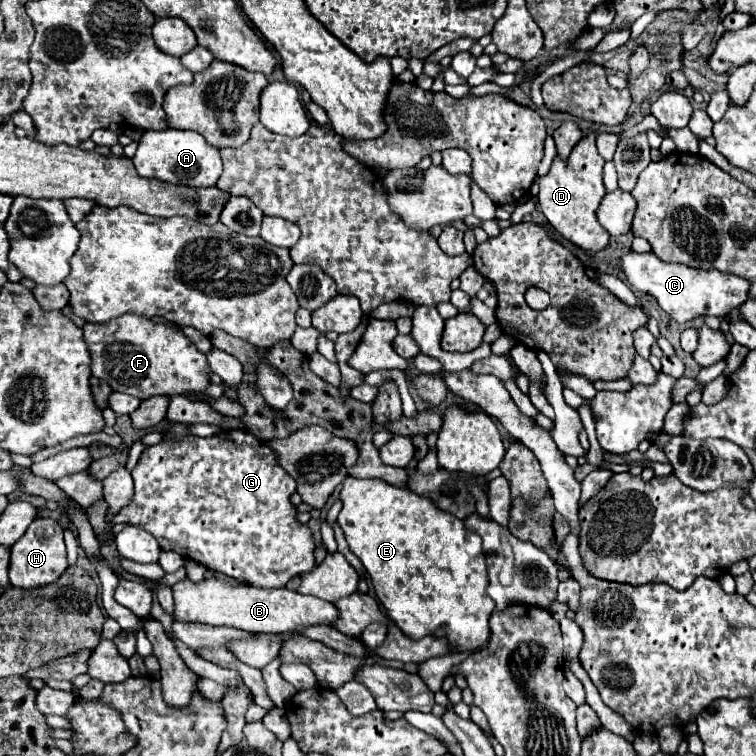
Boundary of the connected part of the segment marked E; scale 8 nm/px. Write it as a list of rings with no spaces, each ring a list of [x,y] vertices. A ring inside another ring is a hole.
[[[345,478],[343,482],[343,488],[341,488],[341,494],[339,494],[341,502],[343,502],[343,508],[339,512],[339,518],[337,518],[337,524],[341,526],[343,534],[345,534],[345,540],[349,544],[349,550],[363,562],[371,582],[373,582],[373,588],[375,588],[375,596],[377,600],[383,604],[383,608],[387,610],[387,616],[411,638],[423,638],[439,628],[445,628],[447,630],[447,638],[453,642],[453,646],[457,644],[457,648],[463,652],[463,650],[475,650],[479,646],[483,646],[487,640],[489,640],[489,616],[493,612],[493,600],[491,596],[487,594],[487,584],[489,584],[489,578],[487,578],[487,566],[485,566],[485,554],[483,554],[483,548],[481,548],[481,538],[473,532],[469,532],[465,526],[463,526],[463,520],[439,510],[431,500],[423,498],[423,496],[417,496],[415,492],[411,490],[405,490],[405,488],[397,488],[397,486],[391,486],[391,484],[385,484],[383,480],[377,480],[377,478]]]

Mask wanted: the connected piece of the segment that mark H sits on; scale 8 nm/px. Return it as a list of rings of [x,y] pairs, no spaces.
[[[35,518],[27,532],[11,546],[9,582],[17,588],[37,588],[55,582],[67,570],[67,550],[63,542],[63,528],[53,518]]]

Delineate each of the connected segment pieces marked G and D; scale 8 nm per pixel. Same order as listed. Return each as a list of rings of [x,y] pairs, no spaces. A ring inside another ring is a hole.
[[[221,432],[211,438],[189,436],[177,444],[147,446],[135,466],[133,502],[125,506],[113,524],[133,524],[153,534],[163,550],[175,550],[183,558],[191,558],[205,568],[223,572],[225,576],[245,580],[259,588],[283,588],[295,576],[315,568],[315,542],[311,530],[297,522],[297,512],[289,500],[295,492],[295,480],[277,464],[269,452],[269,444],[251,436],[251,432]]]
[[[589,132],[571,150],[567,160],[555,156],[549,172],[545,176],[537,178],[537,184],[539,184],[537,198],[541,202],[541,210],[543,210],[545,218],[549,220],[549,224],[565,240],[569,240],[585,250],[591,250],[591,252],[605,248],[609,242],[609,232],[597,222],[597,216],[595,216],[595,212],[605,196],[605,186],[603,186],[603,178],[601,178],[603,164],[605,164],[605,160],[601,158],[601,154],[595,148],[595,132]]]

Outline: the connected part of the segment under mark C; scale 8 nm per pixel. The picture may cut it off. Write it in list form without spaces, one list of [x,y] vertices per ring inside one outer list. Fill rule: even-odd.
[[[629,250],[619,258],[619,262],[621,270],[627,276],[627,282],[637,290],[655,296],[659,306],[677,322],[689,322],[703,314],[725,318],[731,308],[741,306],[747,300],[747,280],[733,274],[725,274],[719,270],[697,270],[685,264],[669,264],[653,252],[637,254]]]

